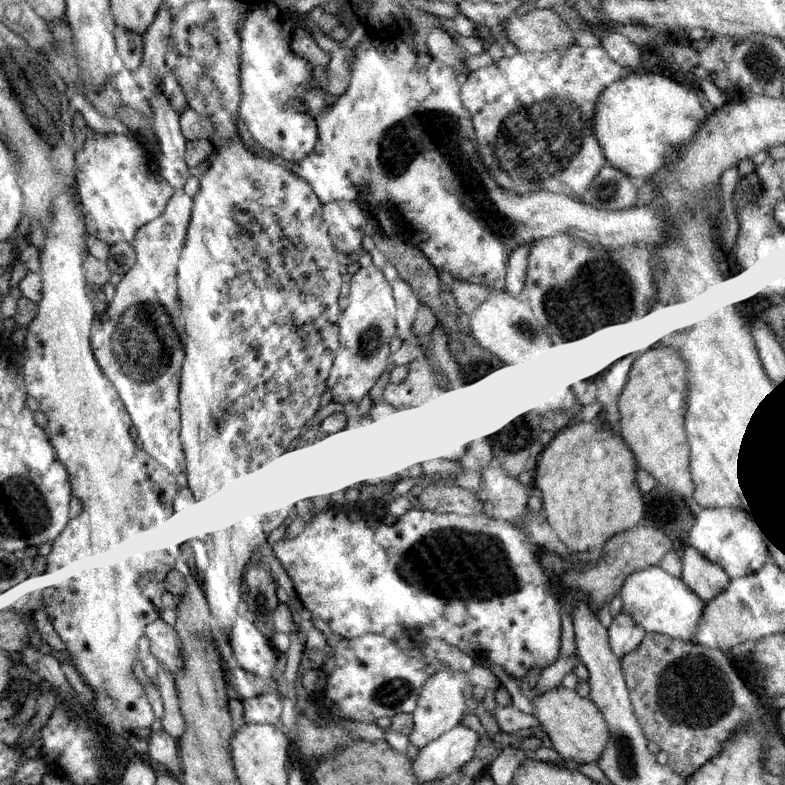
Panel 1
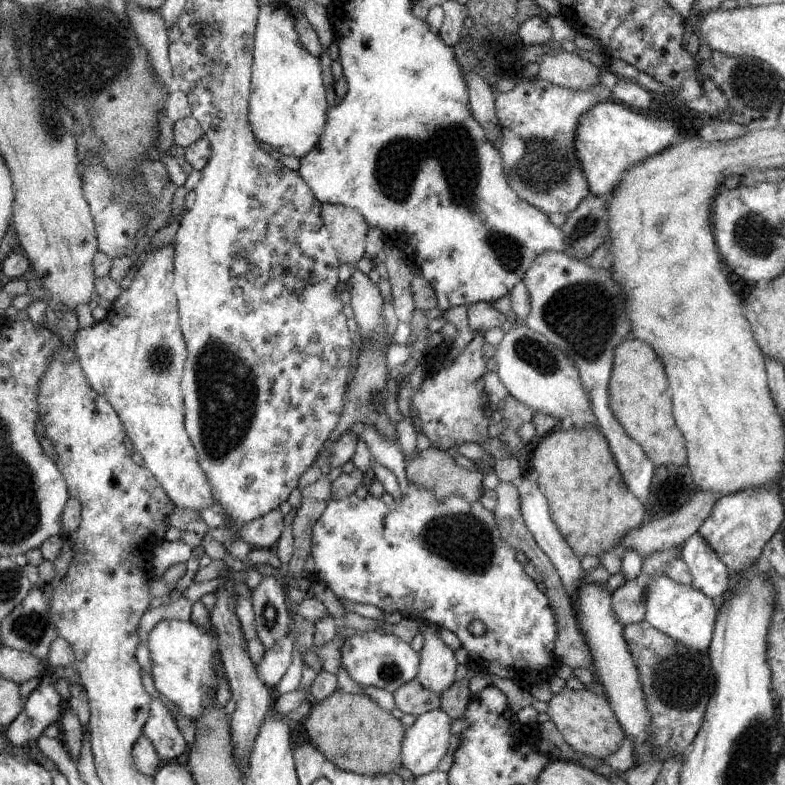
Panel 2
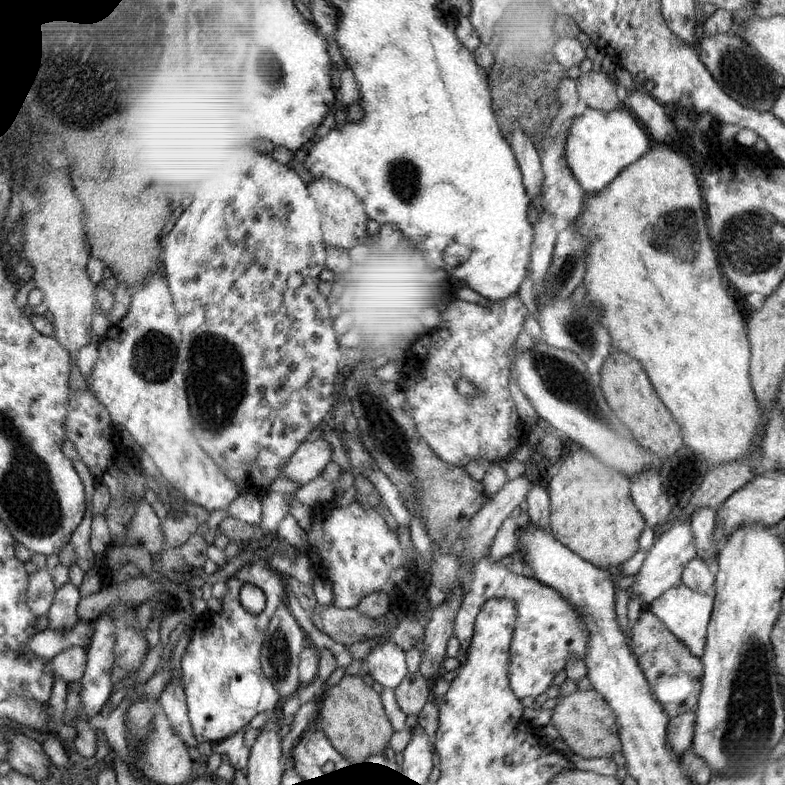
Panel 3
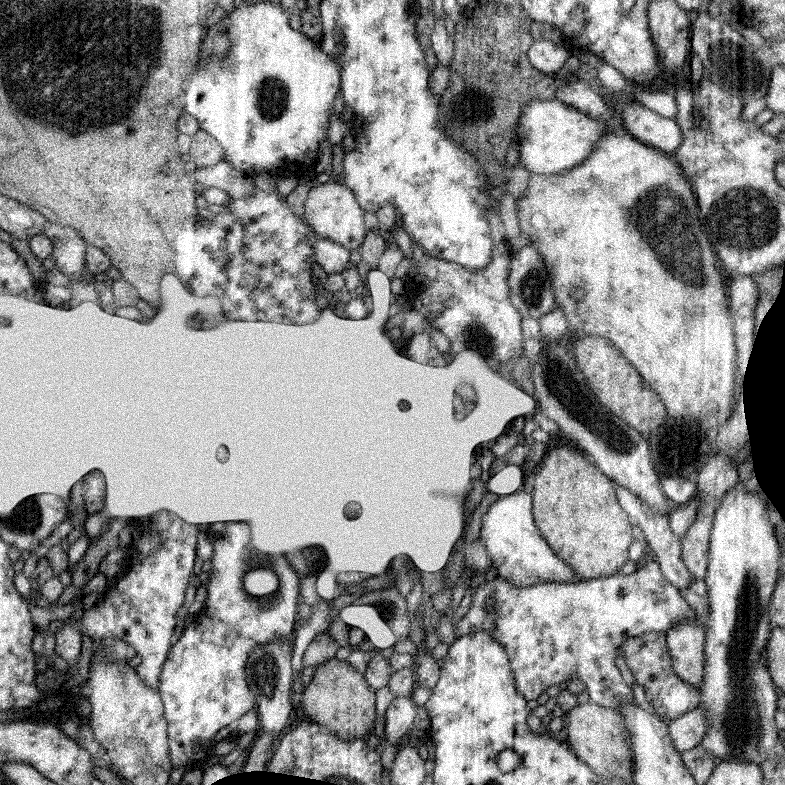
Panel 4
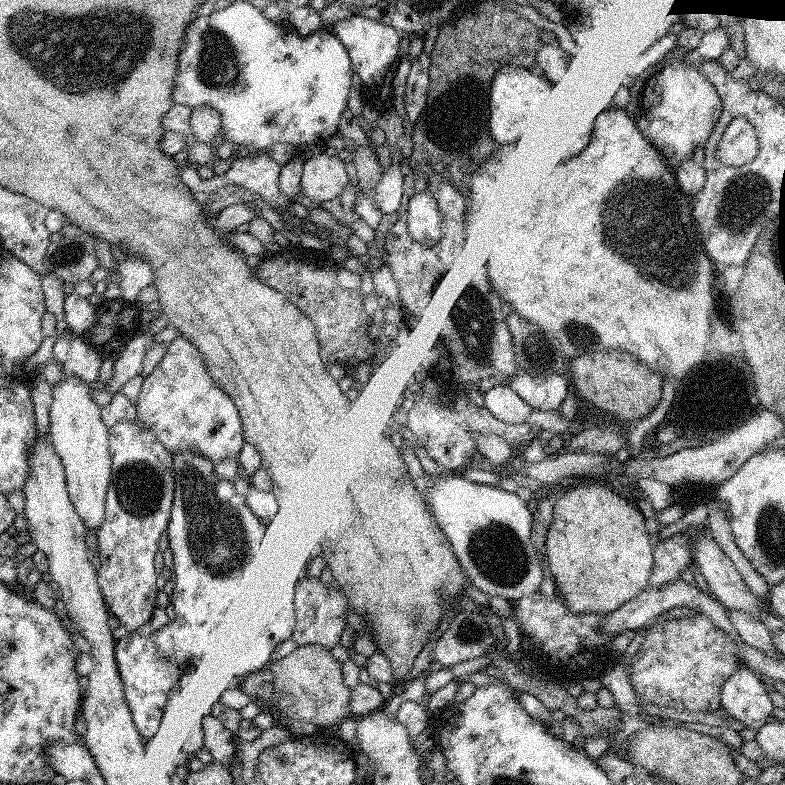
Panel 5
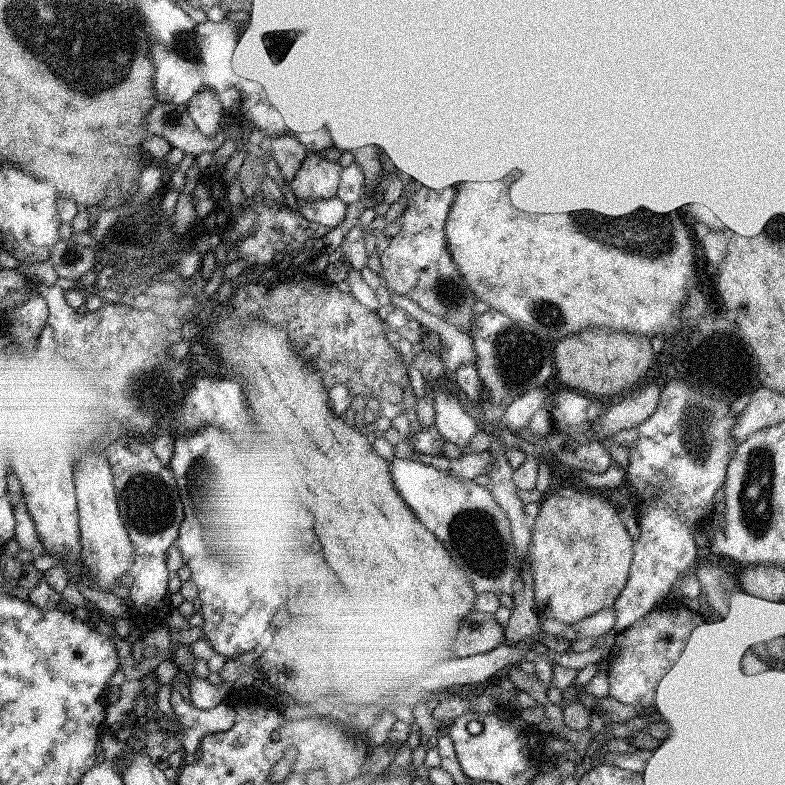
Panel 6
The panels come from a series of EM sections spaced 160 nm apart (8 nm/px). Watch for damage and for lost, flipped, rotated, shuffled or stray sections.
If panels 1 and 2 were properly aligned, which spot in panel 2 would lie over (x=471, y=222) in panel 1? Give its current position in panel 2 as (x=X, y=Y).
(x=478, y=245)

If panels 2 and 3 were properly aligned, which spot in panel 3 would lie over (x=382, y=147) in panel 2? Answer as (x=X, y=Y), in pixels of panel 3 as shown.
(x=396, y=145)

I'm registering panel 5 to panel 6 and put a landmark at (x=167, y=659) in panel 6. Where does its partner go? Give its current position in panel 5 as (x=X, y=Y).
(x=149, y=646)

